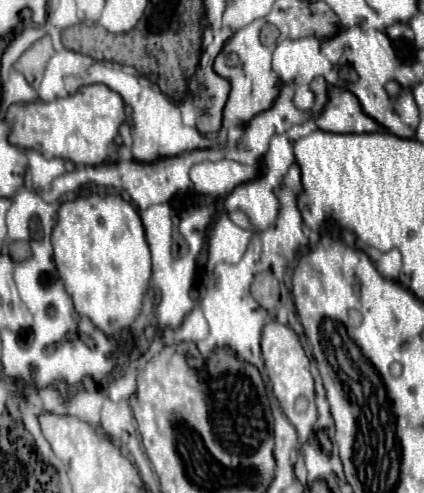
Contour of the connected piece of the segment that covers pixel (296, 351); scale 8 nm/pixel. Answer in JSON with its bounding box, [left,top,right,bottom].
[262,320,316,442]

